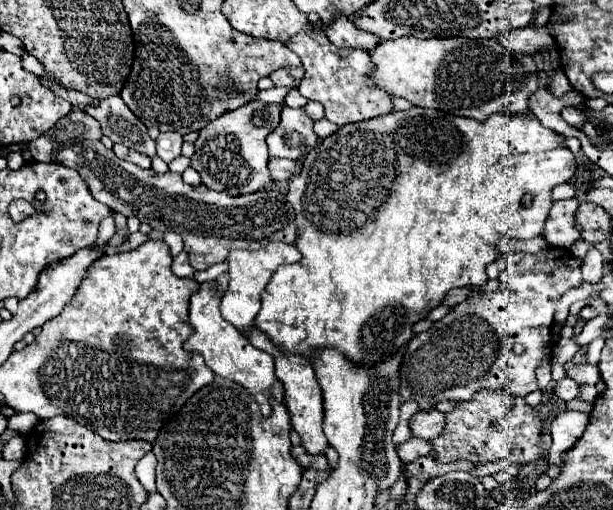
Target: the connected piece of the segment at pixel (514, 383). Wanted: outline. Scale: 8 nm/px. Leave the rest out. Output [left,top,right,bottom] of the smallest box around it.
[399,249,581,411]

